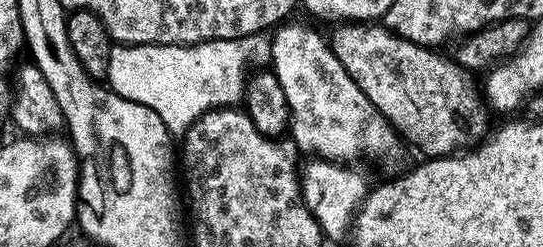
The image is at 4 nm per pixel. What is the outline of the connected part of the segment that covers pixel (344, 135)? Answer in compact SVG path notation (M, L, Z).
M292 22L272 31L269 56L273 75L279 80L279 88L283 88L283 96L287 96L287 130L298 151L306 150L309 156L342 164L356 163L356 158L391 161L403 147L393 125L363 96L359 84L347 76L347 68L339 64L328 41L311 27Z

